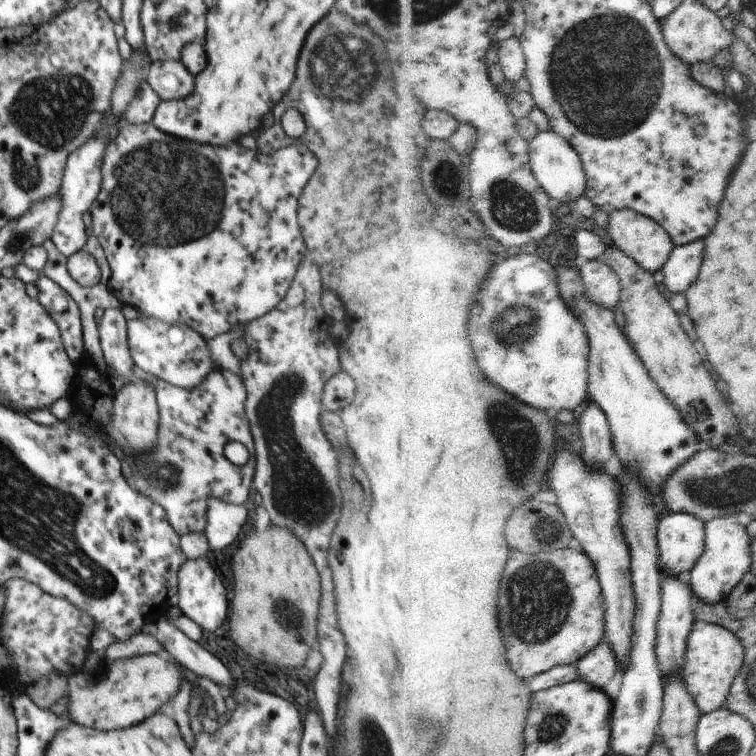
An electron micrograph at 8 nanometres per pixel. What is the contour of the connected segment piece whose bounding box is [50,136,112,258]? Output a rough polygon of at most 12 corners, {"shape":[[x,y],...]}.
{"shape":[[108,136],[68,156],[50,240],[66,258],[86,246],[82,217],[100,192]]}

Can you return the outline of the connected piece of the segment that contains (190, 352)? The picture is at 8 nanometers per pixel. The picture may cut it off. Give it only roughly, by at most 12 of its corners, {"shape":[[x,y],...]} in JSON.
{"shape":[[128,320],[134,364],[196,388],[212,370],[207,340],[180,322]]}

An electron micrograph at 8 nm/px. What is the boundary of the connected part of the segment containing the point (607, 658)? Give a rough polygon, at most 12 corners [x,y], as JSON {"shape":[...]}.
{"shape":[[606,640],[577,666],[580,679],[606,688],[622,670]]}

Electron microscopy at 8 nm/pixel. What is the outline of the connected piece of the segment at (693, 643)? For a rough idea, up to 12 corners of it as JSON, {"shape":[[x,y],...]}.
{"shape":[[697,621],[683,679],[699,708],[725,707],[747,648]]}

